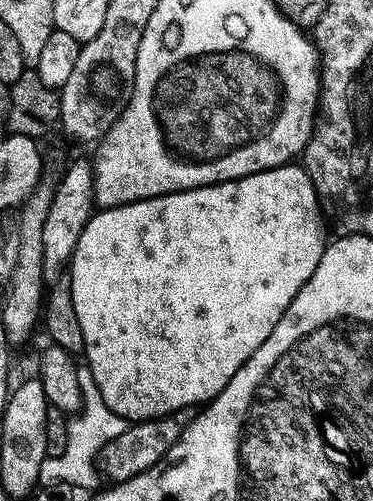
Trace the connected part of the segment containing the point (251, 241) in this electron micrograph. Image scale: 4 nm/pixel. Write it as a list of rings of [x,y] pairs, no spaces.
[[[293,161],[284,167],[273,167],[270,171],[246,173],[241,179],[228,179],[225,183],[213,183],[209,187],[176,191],[154,199],[140,199],[137,203],[98,210],[83,229],[77,248],[73,250],[71,295],[85,338],[83,355],[89,358],[93,366],[91,379],[100,389],[105,404],[128,421],[138,421],[159,418],[185,407],[197,409],[212,403],[227,381],[231,381],[231,377],[235,377],[237,370],[245,364],[247,357],[251,357],[251,353],[255,353],[255,349],[259,349],[259,345],[271,337],[271,329],[279,325],[285,311],[293,306],[294,297],[315,273],[327,246],[325,227],[327,231],[311,177],[304,166]]]

